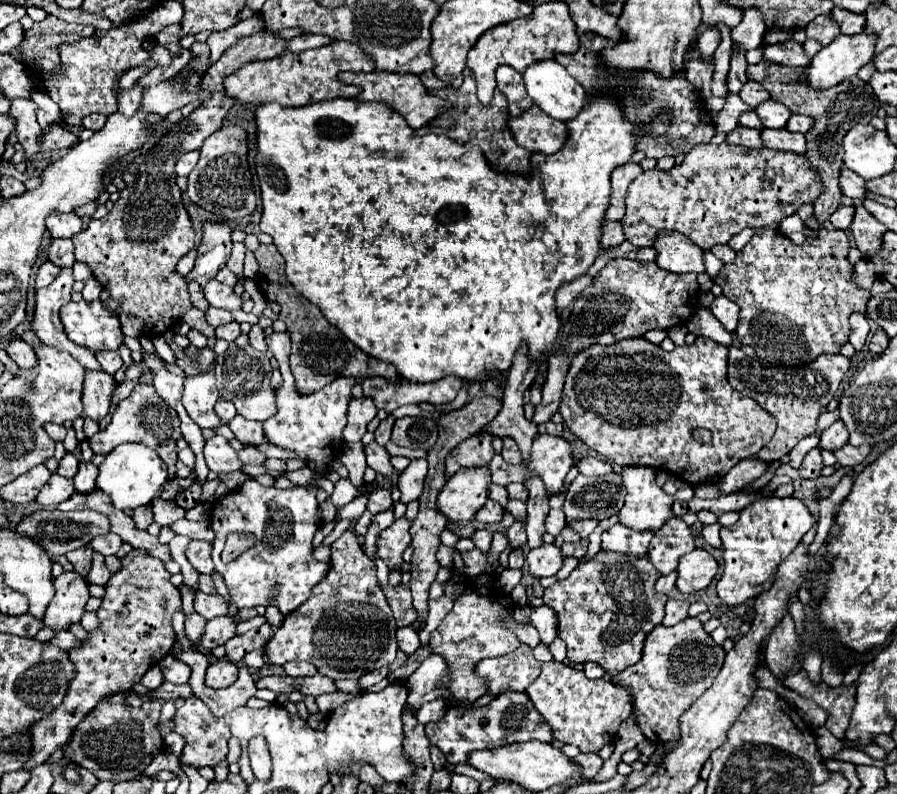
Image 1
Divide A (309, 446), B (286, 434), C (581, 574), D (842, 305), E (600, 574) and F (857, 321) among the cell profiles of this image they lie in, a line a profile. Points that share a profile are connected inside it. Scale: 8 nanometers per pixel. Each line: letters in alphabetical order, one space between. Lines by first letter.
A B
C E
D
F

